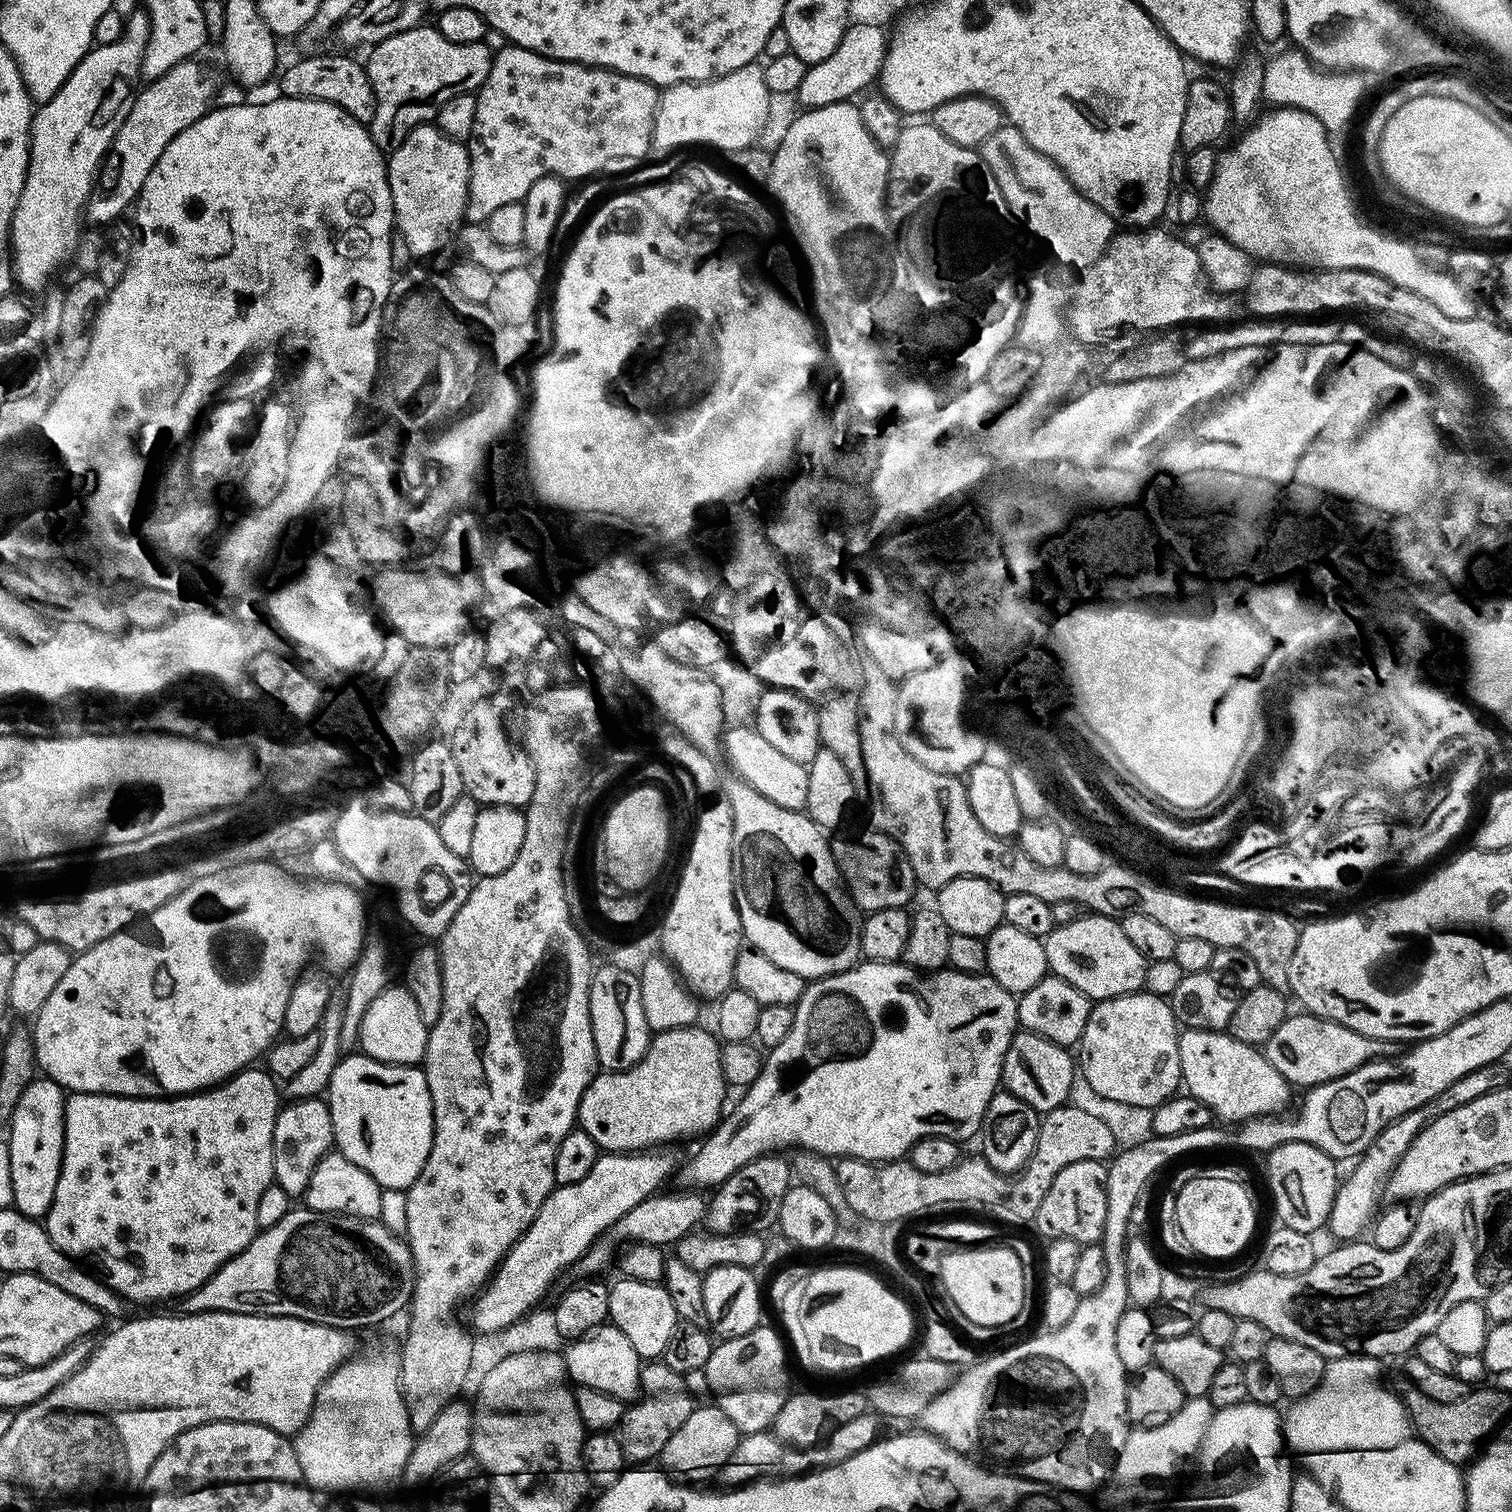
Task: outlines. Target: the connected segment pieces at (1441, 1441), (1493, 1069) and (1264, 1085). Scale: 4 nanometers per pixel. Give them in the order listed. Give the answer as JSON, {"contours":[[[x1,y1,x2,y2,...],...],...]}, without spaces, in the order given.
{"contours":[[[1401,1380,1400,1385,1395,1385,1394,1391,1403,1402,1416,1435,1439,1456,1446,1458,1446,1462,1464,1466,1475,1460,1485,1441,1505,1423,1508,1400,1492,1388,1480,1388,1477,1392,1476,1389,1470,1390,1458,1402,1434,1402,1434,1398,1422,1394,1422,1390,1418,1390,1411,1380]],[[1501,1062,1482,1066,1478,1070,1470,1070,1470,1074,1466,1074,1466,1078,1458,1078,1458,1082,1454,1082,1454,1086,1446,1086,1446,1090,1442,1090,1442,1094,1438,1094,1436,1097,1430,1098,1430,1102,1418,1106,1418,1110,1410,1110,1410,1114,1402,1114,1402,1118,1387,1124,1378,1134,1378,1138,1374,1138,1372,1145,1364,1151,1364,1155,1351,1165,1351,1167,1353,1166,1352,1173,1345,1180,1343,1177,1339,1181,1334,1206,1328,1215,1327,1231,1332,1231,1337,1236,1337,1241,1340,1242,1359,1241,1363,1237,1360,1235,1364,1231,1366,1233,1369,1231,1374,1220,1373,1216,1377,1213,1377,1201,1380,1196,1382,1198,1388,1176,1404,1156,1410,1142,1414,1142,1414,1138,1418,1138,1418,1134,1434,1118,1438,1118,1450,1110,1458,1110,1458,1106,1466,1106,1466,1102,1474,1102,1474,1098,1487,1092,1493,1092,1495,1088,1505,1088,1510,1083,1506,1065,1507,1063]],[[1193,1028,1179,1033,1181,1078,1187,1095,1198,1098,1220,1122,1243,1122,1255,1116,1283,1113,1292,1100,1293,1085,1270,1066,1259,1047,1246,1045,1227,1031,1207,1032]]]}

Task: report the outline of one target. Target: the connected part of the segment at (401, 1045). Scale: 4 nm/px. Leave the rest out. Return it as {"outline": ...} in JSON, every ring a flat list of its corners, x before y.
{"outline":[[393,986,382,990,382,994,378,994,374,1002,370,1002,366,1014,362,1014,358,1048,363,1055,383,1064,416,1066,423,1061,429,1027,426,1022,422,1022,418,1002,414,1002,414,994,410,994,410,990,406,987]]}

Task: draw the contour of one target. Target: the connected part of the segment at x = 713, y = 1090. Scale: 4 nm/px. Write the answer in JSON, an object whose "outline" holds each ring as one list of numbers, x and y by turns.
{"outline":[[693,1026,691,1028,679,1028,678,1030,666,1030,665,1032,655,1033,650,1043,648,1043,646,1054,637,1064,630,1066,630,1070,626,1070,625,1072,601,1071,594,1077,590,1082,590,1086,582,1094,582,1098,580,1099,580,1115,578,1117,578,1124,579,1127,584,1129,586,1134,590,1134,590,1138,594,1138,594,1142,601,1150,605,1153,656,1150,661,1146,672,1146,668,1144,674,1143,675,1140,684,1140,687,1136,697,1135,696,1137,699,1137,701,1134,707,1134,720,1123,722,1113,725,1111,724,1092,726,1093,726,1085,722,1078,722,1058,720,1057,722,1044,711,1031,708,1033,706,1029,700,1027,701,1026]]}

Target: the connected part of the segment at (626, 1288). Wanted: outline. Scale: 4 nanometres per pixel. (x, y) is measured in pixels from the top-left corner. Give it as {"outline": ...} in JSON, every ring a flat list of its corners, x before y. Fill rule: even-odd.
{"outline":[[626,1277,618,1280,616,1283,611,1283,608,1291,610,1294,609,1321,622,1330,622,1334,626,1335,641,1359,659,1359,664,1353,666,1343,670,1342,676,1325,680,1322,670,1294,667,1294,664,1286,659,1283,650,1284]]}

